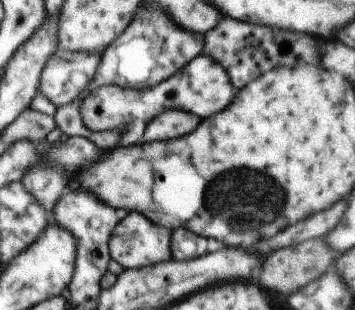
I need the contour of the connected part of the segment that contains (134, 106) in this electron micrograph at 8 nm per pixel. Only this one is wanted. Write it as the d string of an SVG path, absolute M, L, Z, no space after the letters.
M204 55L193 58L182 70L149 89L131 89L118 85L98 87L83 98L79 113L82 122L91 131L122 130L118 132L122 134L120 144L129 147L142 144L147 124L168 108L194 112L196 116L207 119L214 116L216 112L222 112L222 108L226 108L234 96L236 96L236 90L224 67Z

